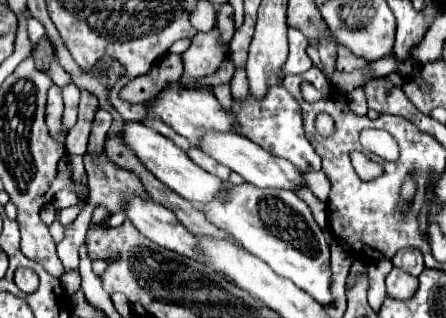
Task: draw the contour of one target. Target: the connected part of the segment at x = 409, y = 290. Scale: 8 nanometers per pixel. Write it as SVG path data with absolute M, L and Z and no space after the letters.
M394 267L390 271L390 275L386 277L386 295L388 297L394 297L394 299L406 299L410 297L412 293L416 293L416 287L418 287L418 279L398 267Z

